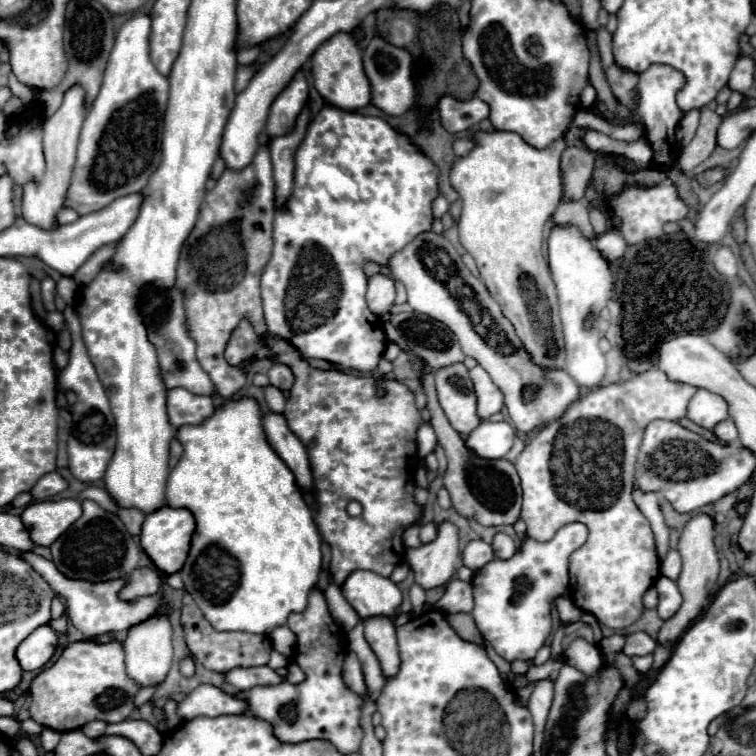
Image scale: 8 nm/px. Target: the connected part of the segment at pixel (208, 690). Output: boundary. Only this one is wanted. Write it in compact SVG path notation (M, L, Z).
M199 686L195 688L179 706L177 714L181 720L189 720L193 716L223 716L223 714L241 714L245 712L245 704L231 694L223 692L215 686Z

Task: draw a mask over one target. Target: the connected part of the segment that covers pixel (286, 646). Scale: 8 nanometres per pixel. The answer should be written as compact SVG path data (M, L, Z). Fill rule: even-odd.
M279 626L271 632L271 644L277 652L281 652L283 656L291 656L295 652L295 634L291 634L291 630L287 626Z

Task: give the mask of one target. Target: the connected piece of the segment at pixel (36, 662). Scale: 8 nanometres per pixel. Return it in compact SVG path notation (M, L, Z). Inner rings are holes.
M41 626L33 634L29 634L15 650L15 658L25 672L33 672L43 668L57 646L57 632L51 626Z

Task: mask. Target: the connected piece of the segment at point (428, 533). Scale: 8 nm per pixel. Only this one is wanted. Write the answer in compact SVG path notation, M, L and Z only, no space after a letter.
M425 522L425 524L421 524L419 528L421 528L419 538L421 538L421 542L423 542L423 544L431 542L431 540L437 536L437 526L435 526L433 522Z

